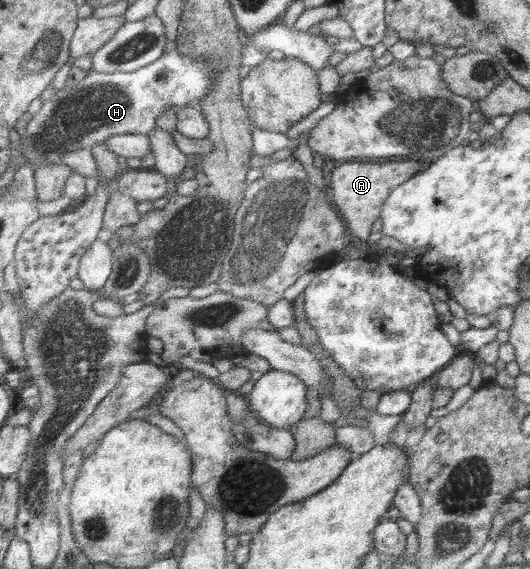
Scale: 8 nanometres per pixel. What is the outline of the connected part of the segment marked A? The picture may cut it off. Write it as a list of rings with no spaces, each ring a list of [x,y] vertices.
[[[401,158],[401,162],[397,160],[363,160],[363,162],[347,162],[343,166],[339,166],[335,170],[335,174],[331,176],[329,174],[330,187],[332,188],[333,204],[339,210],[339,214],[343,220],[347,223],[350,237],[356,238],[361,242],[367,242],[372,236],[371,228],[373,224],[382,218],[383,208],[385,206],[385,200],[388,200],[389,194],[392,194],[393,190],[401,186],[407,180],[411,180],[415,174],[420,172],[419,160],[409,160],[408,158]]]

